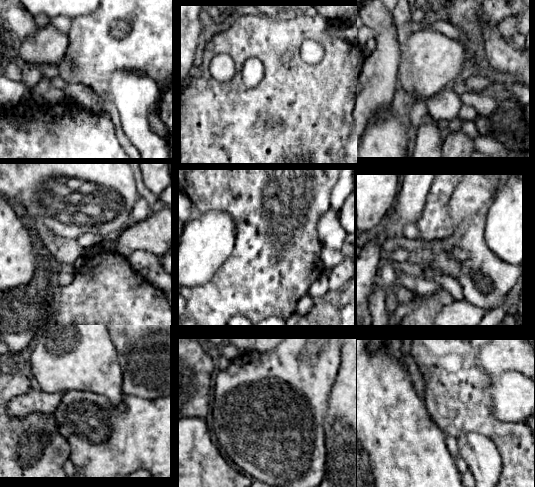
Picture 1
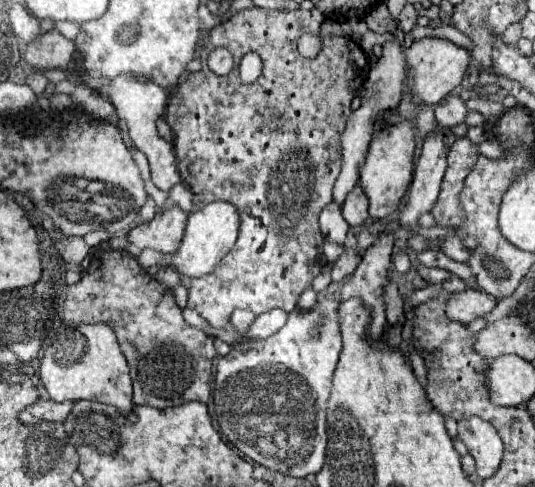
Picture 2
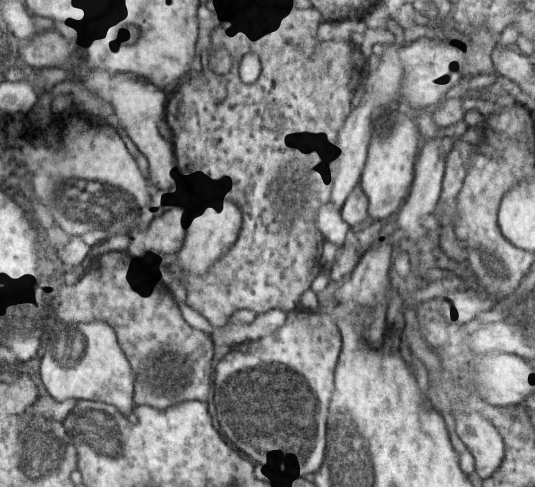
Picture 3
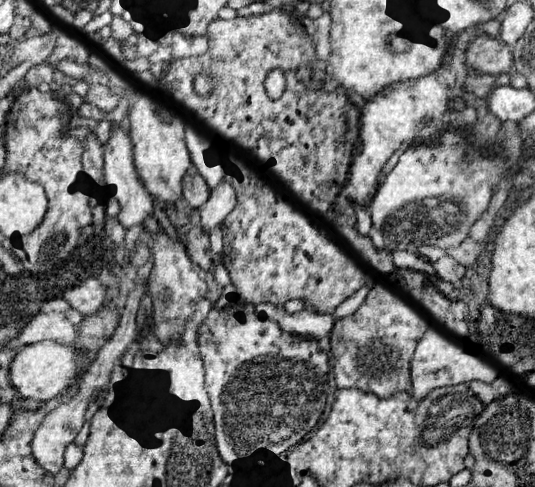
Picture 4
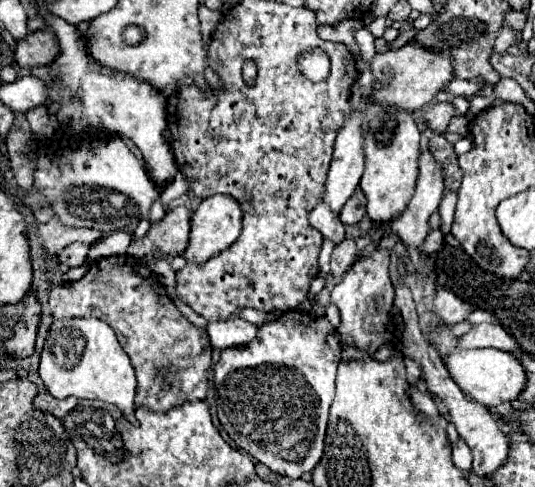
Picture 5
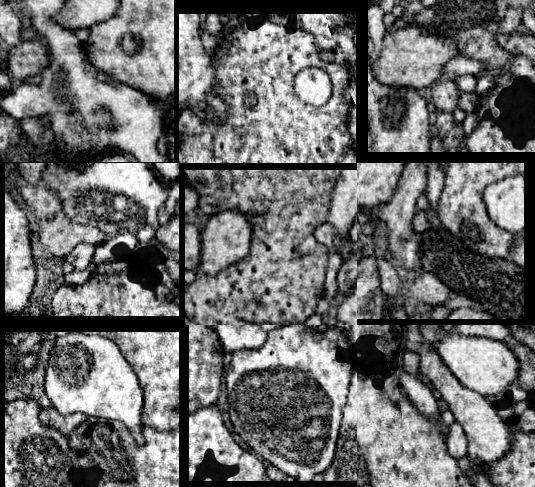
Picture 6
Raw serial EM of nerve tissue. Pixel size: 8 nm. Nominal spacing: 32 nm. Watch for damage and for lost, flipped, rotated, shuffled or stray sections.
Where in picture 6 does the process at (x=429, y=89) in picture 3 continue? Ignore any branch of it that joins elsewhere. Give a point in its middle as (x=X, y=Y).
(x=412, y=58)

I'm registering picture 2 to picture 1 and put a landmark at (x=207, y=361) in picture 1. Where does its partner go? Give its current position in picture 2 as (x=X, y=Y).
(x=209, y=347)

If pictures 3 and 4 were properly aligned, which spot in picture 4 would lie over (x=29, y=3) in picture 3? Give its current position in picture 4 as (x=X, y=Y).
(x=501, y=8)

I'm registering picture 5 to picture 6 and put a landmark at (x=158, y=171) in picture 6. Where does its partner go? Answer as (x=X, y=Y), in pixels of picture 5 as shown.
(x=152, y=170)

